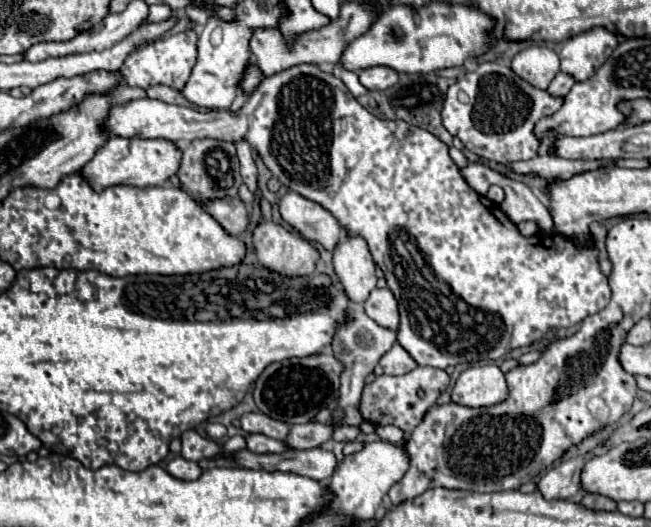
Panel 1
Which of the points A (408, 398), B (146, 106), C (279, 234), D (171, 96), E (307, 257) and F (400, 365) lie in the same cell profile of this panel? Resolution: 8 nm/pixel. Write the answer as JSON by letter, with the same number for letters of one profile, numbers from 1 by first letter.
{"A":1,"B":2,"C":3,"D":4,"E":3,"F":5}

